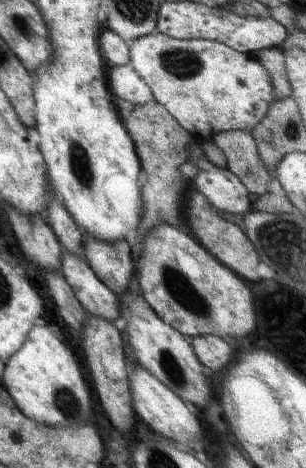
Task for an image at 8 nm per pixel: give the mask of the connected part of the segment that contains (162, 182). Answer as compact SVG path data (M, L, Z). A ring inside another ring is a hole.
M157 102L149 105L135 105L131 112L119 110L118 114L124 122L124 126L126 127L129 137L132 138L137 157L141 162L141 170L143 170L145 180L147 180L147 182L143 184L142 188L144 213L141 216L139 227L135 230L135 236L137 236L137 238L133 238L133 240L129 242L129 244L131 244L130 250L132 251L132 255L135 256L135 264L137 264L137 256L140 254L142 248L142 238L147 231L156 225L161 225L162 223L172 225L179 229L180 232L183 232L196 240L194 233L189 230L187 219L185 220L185 218L183 218L183 214L181 214L181 206L183 206L183 192L185 192L185 190L183 190L183 176L179 171L179 166L188 160L188 142L193 141L195 143L197 138L187 133L165 111L165 108L161 107Z

